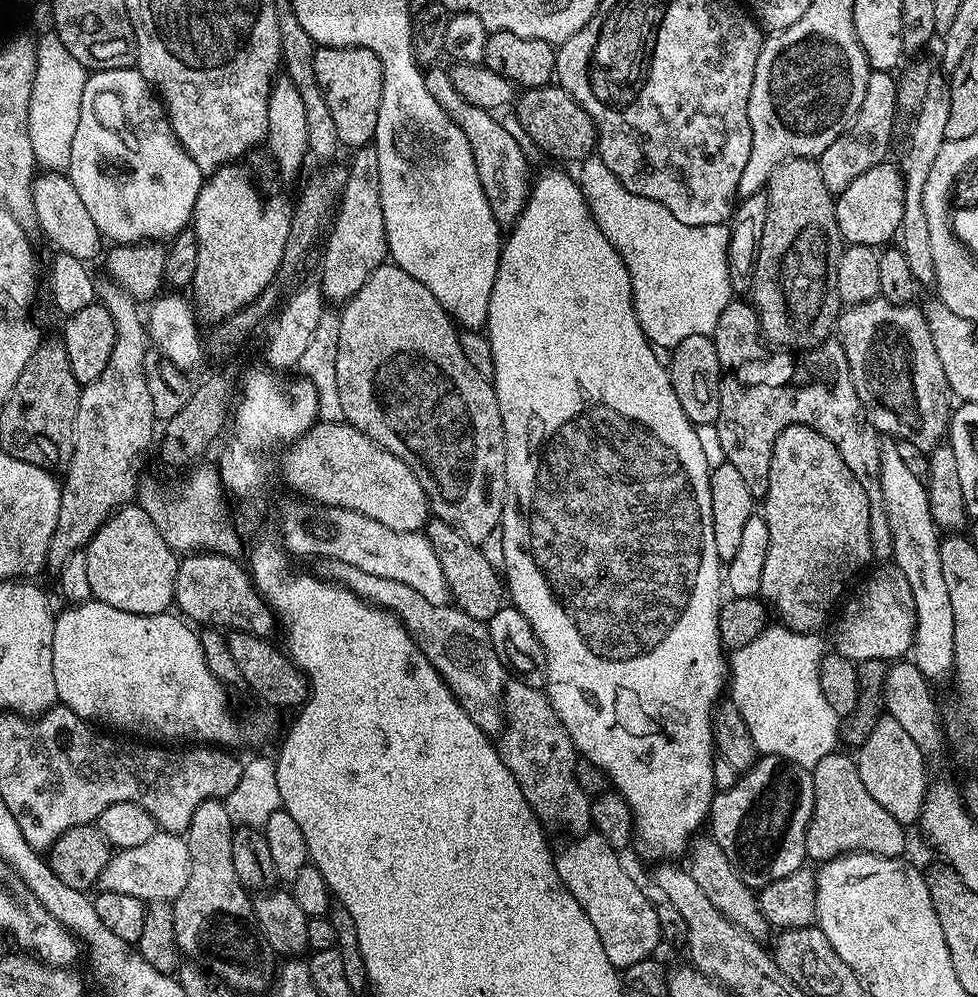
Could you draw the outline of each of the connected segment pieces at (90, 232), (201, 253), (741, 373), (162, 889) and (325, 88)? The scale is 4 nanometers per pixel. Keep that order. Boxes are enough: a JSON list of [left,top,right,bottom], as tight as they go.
[[32,170,102,262],[190,159,293,322],[714,299,892,561],[100,830,190,903],[314,47,386,150]]

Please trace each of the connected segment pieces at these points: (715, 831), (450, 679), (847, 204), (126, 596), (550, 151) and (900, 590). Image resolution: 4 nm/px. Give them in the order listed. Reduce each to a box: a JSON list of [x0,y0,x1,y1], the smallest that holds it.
[[710,755,814,890],[327,558,506,734],[835,162,904,249],[86,502,180,614],[515,86,596,162],[832,568,916,664]]

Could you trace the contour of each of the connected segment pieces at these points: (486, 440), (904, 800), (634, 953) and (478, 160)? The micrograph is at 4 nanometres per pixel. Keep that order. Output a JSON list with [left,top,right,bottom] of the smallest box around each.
[[337,262,508,546],[855,715,930,825],[555,830,661,970],[424,66,530,226]]

